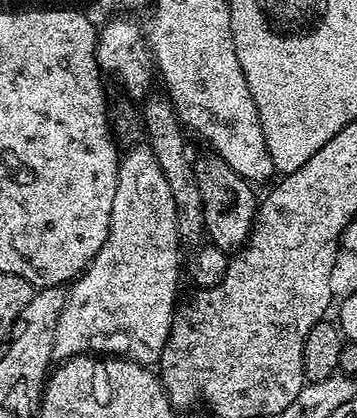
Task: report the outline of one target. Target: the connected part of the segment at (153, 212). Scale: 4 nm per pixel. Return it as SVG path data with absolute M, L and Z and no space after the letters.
M133 145L124 152L117 168L117 188L115 189L115 205L111 205L111 225L107 233L107 241L99 249L99 253L89 262L89 266L81 272L79 278L72 284L68 290L65 307L61 310L59 325L55 329L55 345L53 346L53 359L64 361L66 359L75 359L78 355L92 355L96 353L101 357L120 357L130 359L133 363L141 363L147 368L160 364L161 354L169 340L169 330L173 324L175 306L173 302L177 299L177 247L179 240L177 237L177 222L175 221L175 201L171 197L171 185L167 185L167 177L159 167L159 161L155 153L147 145Z

